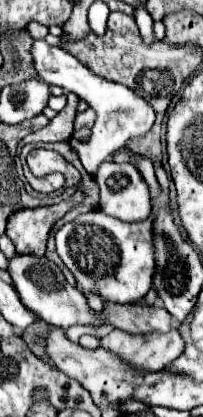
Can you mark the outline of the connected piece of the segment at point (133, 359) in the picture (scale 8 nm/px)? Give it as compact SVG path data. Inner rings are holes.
M173 326L169 334L129 334L125 330L113 328L101 346L117 354L123 362L141 370L163 370L185 350L179 328Z

